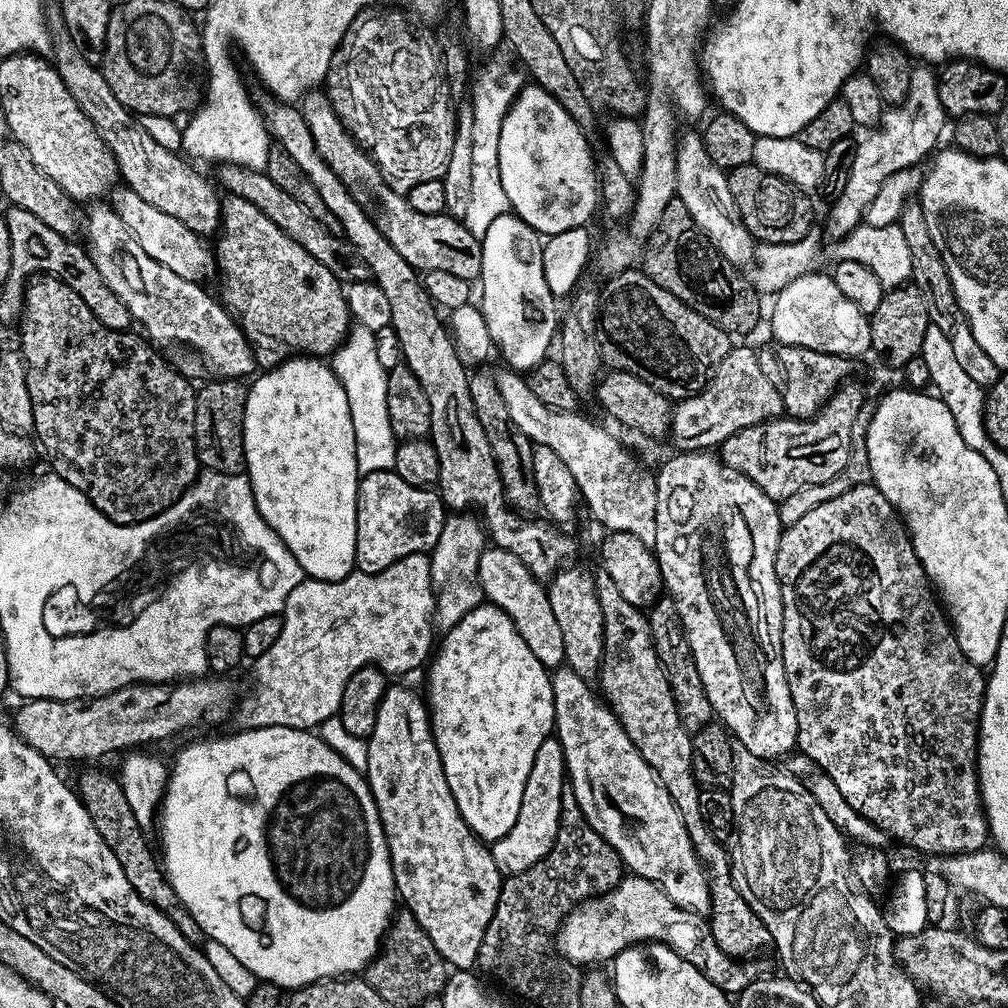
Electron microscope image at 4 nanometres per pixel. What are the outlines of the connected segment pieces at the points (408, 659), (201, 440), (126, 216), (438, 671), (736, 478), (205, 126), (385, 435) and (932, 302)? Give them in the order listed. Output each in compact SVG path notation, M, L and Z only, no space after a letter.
M419 552L418 554L410 554L390 566L386 566L386 570L381 572L354 570L344 579L331 581L306 578L298 586L294 586L294 590L290 590L290 594L284 603L282 615L284 617L282 634L278 634L274 646L270 646L270 650L266 650L266 654L255 657L253 664L256 665L252 668L252 689L245 696L243 693L242 699L235 709L234 720L240 723L237 725L241 729L286 726L287 728L316 730L319 729L322 722L326 722L329 718L339 713L340 703L342 702L342 690L346 690L346 682L350 682L350 678L358 670L375 666L385 674L393 674L392 672L412 672L415 668L420 667L423 669L434 646L434 640L432 644L432 632L434 633L434 617L436 615L436 591L432 589L432 561L425 553Z
M213 379L213 384L202 387L196 394L194 438L196 453L207 471L231 476L245 471L244 462L244 411L249 385L243 379Z
M127 186L117 187L111 193L110 206L120 216L126 230L130 230L138 245L142 246L142 250L146 250L146 254L162 266L166 266L182 278L197 282L203 281L203 276L211 268L213 270L214 252L210 244L204 241L207 239L201 233L190 231L171 214L162 214L158 206L150 206L150 202L142 202L142 198L134 194L134 190L130 190Z
M481 602L443 636L444 641L441 644L439 641L427 669L426 703L432 722L432 737L442 758L446 782L450 782L450 794L454 794L454 802L458 802L466 826L470 826L479 840L495 842L508 833L514 822L518 822L522 790L526 790L534 754L538 754L538 746L542 746L546 737L553 735L556 711L552 677L549 669L534 658L530 646L522 642L522 634L518 634L512 619L493 604Z
M711 451L680 452L675 454L664 465L660 472L655 473L656 493L658 506L656 507L656 543L654 553L660 564L663 587L667 595L675 600L678 606L680 621L688 639L690 650L694 654L694 662L698 666L698 674L702 678L702 686L706 690L706 698L710 698L710 706L718 717L719 723L727 728L728 732L741 744L750 750L760 760L769 762L779 761L787 757L796 748L796 735L798 734L798 718L794 714L794 702L790 698L790 686L786 682L784 663L782 662L782 598L780 597L780 583L776 577L776 551L782 525L779 518L777 501L769 498L762 489L750 478L740 472L729 468L719 455Z
M205 11L202 16L202 56L208 59L207 102L187 122L182 132L181 151L193 161L234 164L263 171L269 161L272 139L257 105L248 98L230 50L232 39L228 28L212 28L212 16Z
M355 323L349 329L344 343L332 353L330 367L346 391L347 405L355 432L355 464L359 477L368 473L391 471L396 457L398 437L393 434L390 416L387 413L386 382L387 369L379 365L375 353L376 333L366 326Z
M909 202L902 210L898 223L906 238L906 246L910 246L911 283L919 290L926 302L930 323L938 326L938 330L942 330L942 334L950 338L950 347L954 349L956 359L965 368L966 374L970 374L970 378L974 378L974 382L982 386L991 386L1000 376L1001 369L997 368L990 354L986 354L986 350L978 346L968 320L956 304L954 286L950 282L950 274L946 274L946 262L942 262L942 254L938 254L938 246L934 246L934 241L930 238L930 229L926 227L922 206L918 202Z

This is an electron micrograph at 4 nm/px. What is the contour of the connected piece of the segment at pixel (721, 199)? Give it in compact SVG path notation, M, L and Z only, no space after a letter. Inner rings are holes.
M699 131L688 132L676 141L676 195L675 199L690 210L690 218L704 233L704 237L713 244L716 250L729 260L735 268L747 269L748 263L755 261L758 248L751 234L740 220L738 206L730 195L730 186L725 169L720 168L706 154L703 135Z

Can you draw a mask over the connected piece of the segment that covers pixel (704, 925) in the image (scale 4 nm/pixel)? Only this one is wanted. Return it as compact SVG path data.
M631 874L621 877L619 883L600 896L594 896L576 905L560 923L560 928L554 937L557 953L564 959L578 966L596 966L613 961L621 951L635 943L661 942L677 951L679 956L698 968L710 982L713 982L729 996L739 995L742 989L755 979L751 963L737 962L733 957L725 954L713 940L712 929L707 919L699 912L686 911L672 902L668 895L656 884L641 876Z

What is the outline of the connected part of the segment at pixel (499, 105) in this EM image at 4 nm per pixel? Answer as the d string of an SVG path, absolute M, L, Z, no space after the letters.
M508 60L490 61L477 76L475 73L470 84L470 103L474 118L472 127L474 130L474 164L470 204L466 206L466 214L462 217L462 222L470 230L470 234L481 238L486 234L486 230L490 230L490 222L494 222L494 218L503 216L509 211L508 199L502 190L498 170L498 134L502 130L502 122L506 114L512 109L516 96L526 84L525 73L512 60L511 62Z

